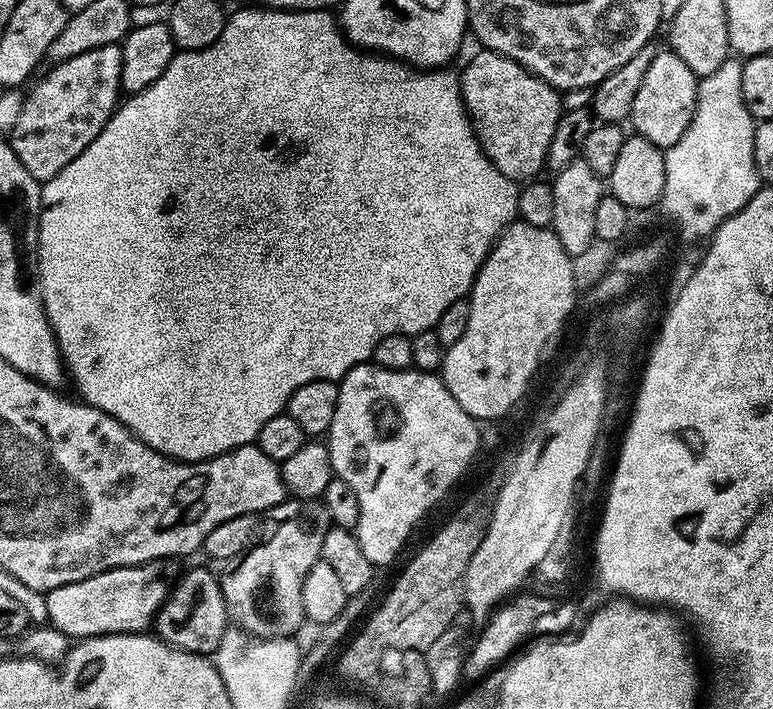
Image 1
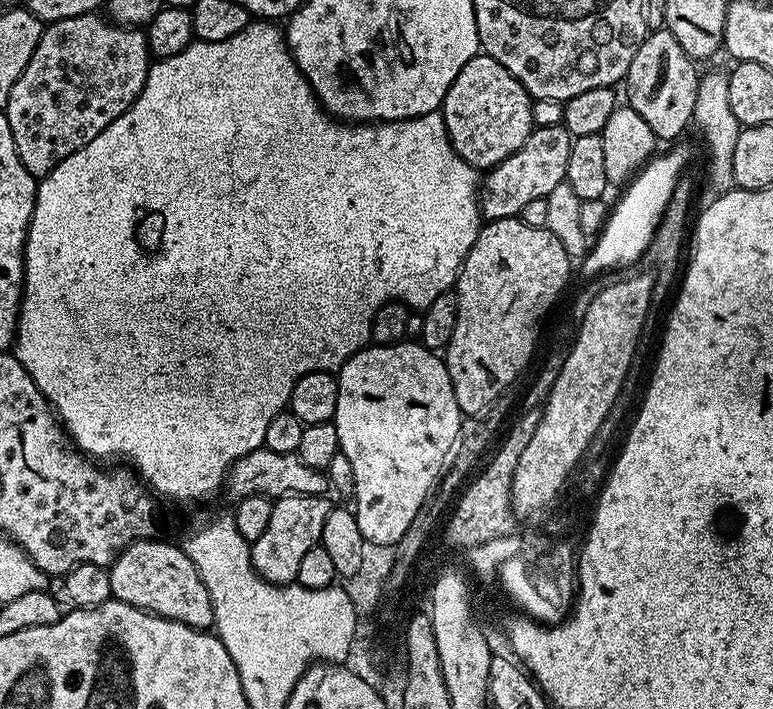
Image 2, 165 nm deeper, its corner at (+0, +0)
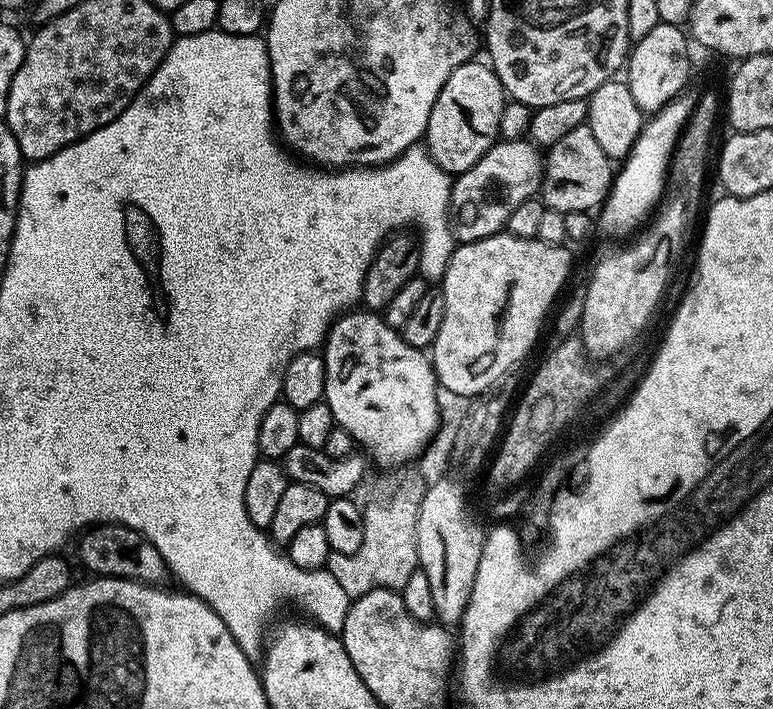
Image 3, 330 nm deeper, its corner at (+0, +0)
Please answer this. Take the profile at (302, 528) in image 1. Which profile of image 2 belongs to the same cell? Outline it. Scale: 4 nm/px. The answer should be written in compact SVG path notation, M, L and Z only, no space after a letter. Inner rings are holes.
M327 495L322 496L282 496L272 505L270 522L262 538L251 541L252 565L262 579L271 584L293 583L298 574L298 565L309 550L317 547L322 538L322 525L326 514L334 507Z

